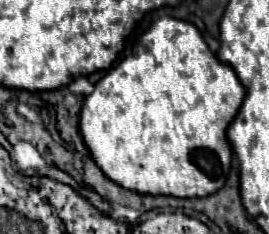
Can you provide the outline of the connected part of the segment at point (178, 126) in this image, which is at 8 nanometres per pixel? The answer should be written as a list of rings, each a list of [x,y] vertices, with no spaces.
[[[160,17],[138,39],[132,53],[112,67],[86,97],[80,113],[80,133],[96,165],[120,187],[144,195],[206,197],[226,183],[232,157],[226,129],[238,113],[244,95],[246,89],[234,69],[218,61],[196,25]]]

